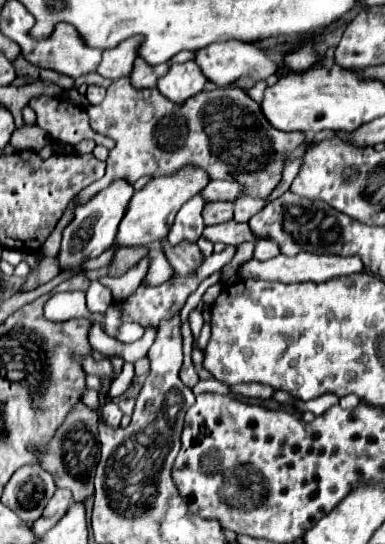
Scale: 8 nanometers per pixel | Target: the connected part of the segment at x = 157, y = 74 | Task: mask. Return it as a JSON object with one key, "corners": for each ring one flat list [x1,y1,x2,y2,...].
{"corners":[[138,57,130,79,132,79,134,87,156,87,158,79,164,77,166,73,168,73,168,65,158,65,154,69,154,65,150,65,150,63,146,63,146,59]]}

